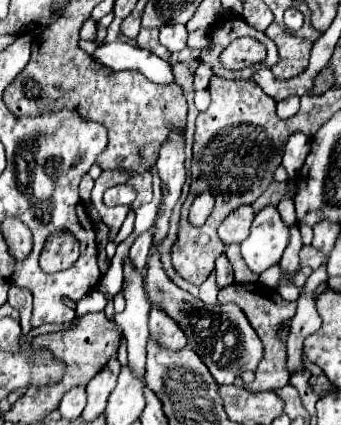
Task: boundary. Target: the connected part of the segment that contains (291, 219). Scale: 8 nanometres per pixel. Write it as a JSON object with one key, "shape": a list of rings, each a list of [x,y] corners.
{"shape":[[[288,194],[278,204],[278,212],[280,212],[280,216],[282,216],[282,220],[284,220],[286,226],[296,226],[298,224],[296,212],[294,212],[294,202],[292,202],[292,198]]]}

